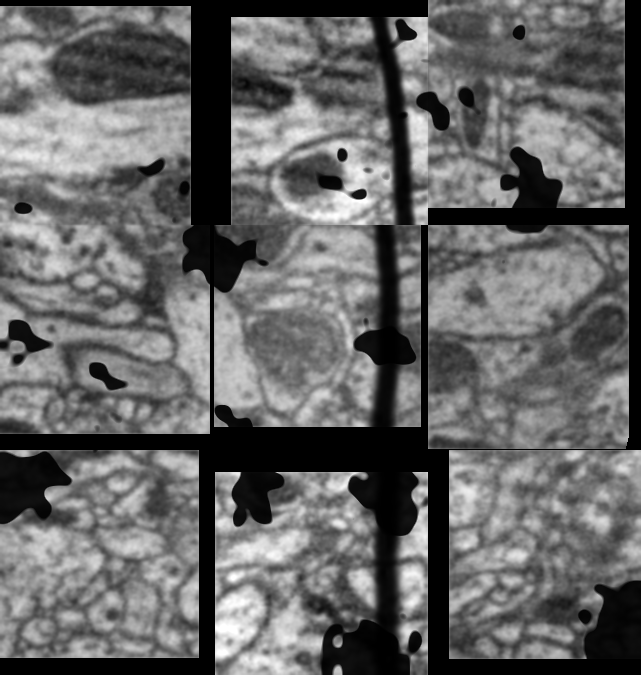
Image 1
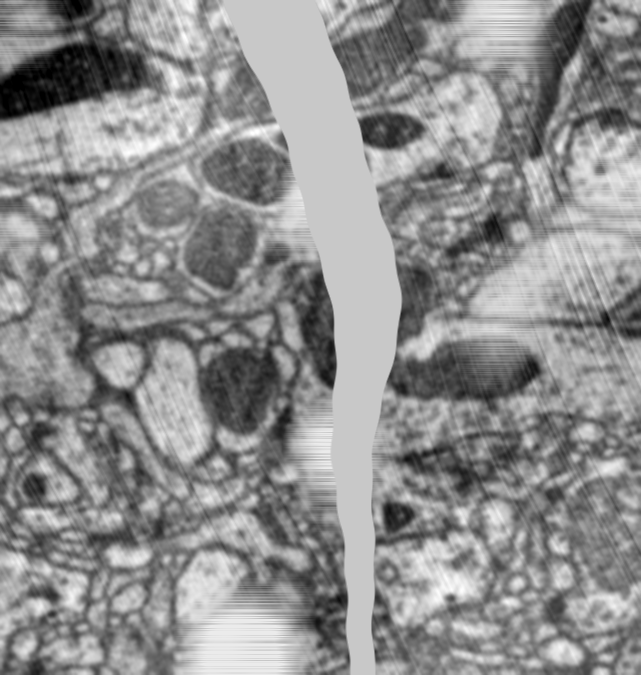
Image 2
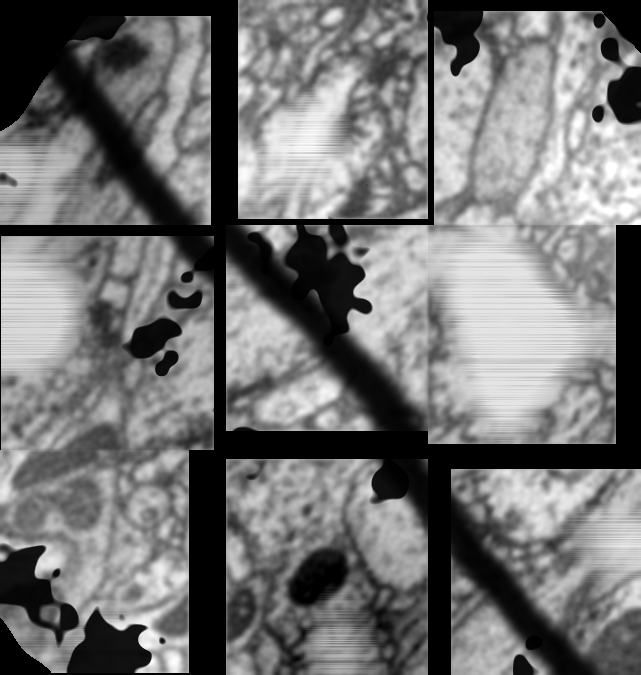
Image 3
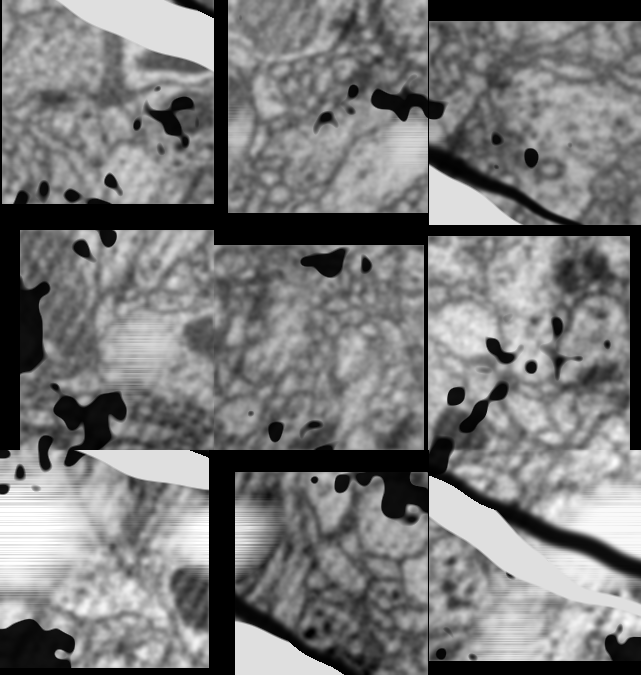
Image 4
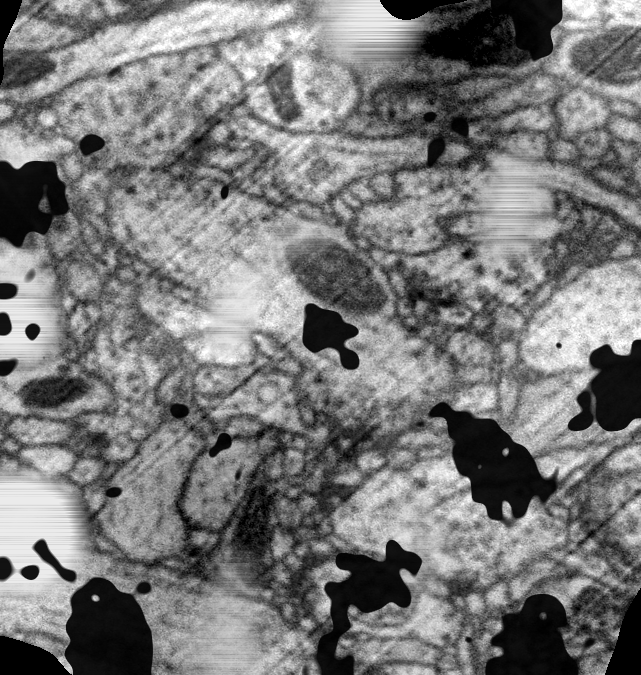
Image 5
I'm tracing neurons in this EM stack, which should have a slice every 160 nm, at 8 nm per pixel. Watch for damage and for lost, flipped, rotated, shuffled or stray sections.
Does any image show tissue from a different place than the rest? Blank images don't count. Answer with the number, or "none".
4

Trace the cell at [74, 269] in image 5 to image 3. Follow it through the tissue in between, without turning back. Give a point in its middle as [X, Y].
[153, 497]

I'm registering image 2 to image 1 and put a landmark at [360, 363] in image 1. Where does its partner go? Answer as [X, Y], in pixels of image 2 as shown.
[310, 392]

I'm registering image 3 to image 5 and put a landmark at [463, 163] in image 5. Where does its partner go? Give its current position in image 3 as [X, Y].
[205, 169]

